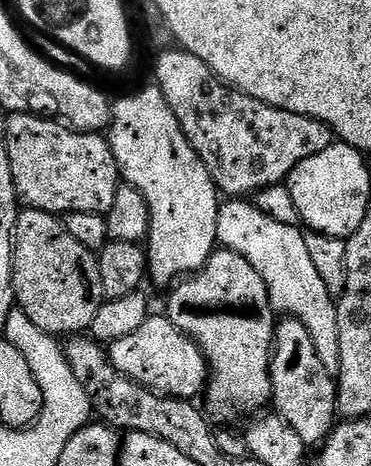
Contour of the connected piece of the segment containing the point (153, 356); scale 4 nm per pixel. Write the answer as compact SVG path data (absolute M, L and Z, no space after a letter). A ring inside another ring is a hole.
M149 315L146 323L138 327L138 331L133 331L131 335L107 346L106 356L121 377L137 381L139 385L160 394L161 397L192 401L199 393L201 396L205 392L210 376L208 361L200 346L195 345L182 331L178 331L178 327L170 323L167 315Z

